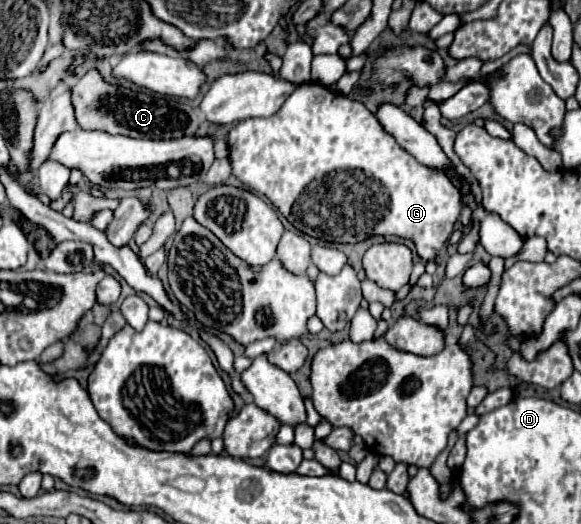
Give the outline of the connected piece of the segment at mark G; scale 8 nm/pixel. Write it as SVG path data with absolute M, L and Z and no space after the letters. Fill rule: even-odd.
M300 84L292 96L282 104L282 108L274 114L274 116L268 116L268 118L246 118L246 120L240 120L228 134L228 148L230 148L230 160L232 160L232 172L234 176L250 186L254 192L262 192L286 218L288 222L298 228L300 232L308 234L308 236L316 236L320 240L326 240L326 242L338 242L338 244L356 244L356 242L362 242L366 238L372 238L372 236L396 236L396 238L408 238L414 242L416 246L416 252L420 256L422 262L430 262L438 256L438 252L446 246L452 230L454 230L454 224L456 220L460 218L460 210L462 210L462 198L460 198L460 192L450 184L450 180L440 174L440 170L432 168L432 166L426 166L422 162L418 162L410 152L406 152L404 148L400 148L396 144L396 140L392 140L392 136L388 136L376 116L372 112L368 112L364 108L362 102L358 100L352 100L348 96L342 96L338 92L332 92L328 90L326 86L322 84Z

